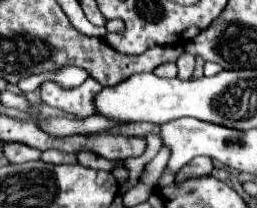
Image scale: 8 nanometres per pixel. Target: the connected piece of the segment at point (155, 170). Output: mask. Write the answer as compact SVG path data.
M161 147L161 151L155 155L155 159L145 165L139 181L149 185L149 187L155 187L159 177L161 177L161 173L163 173L163 169L165 169L165 165L167 165L167 159L169 159L169 149Z

